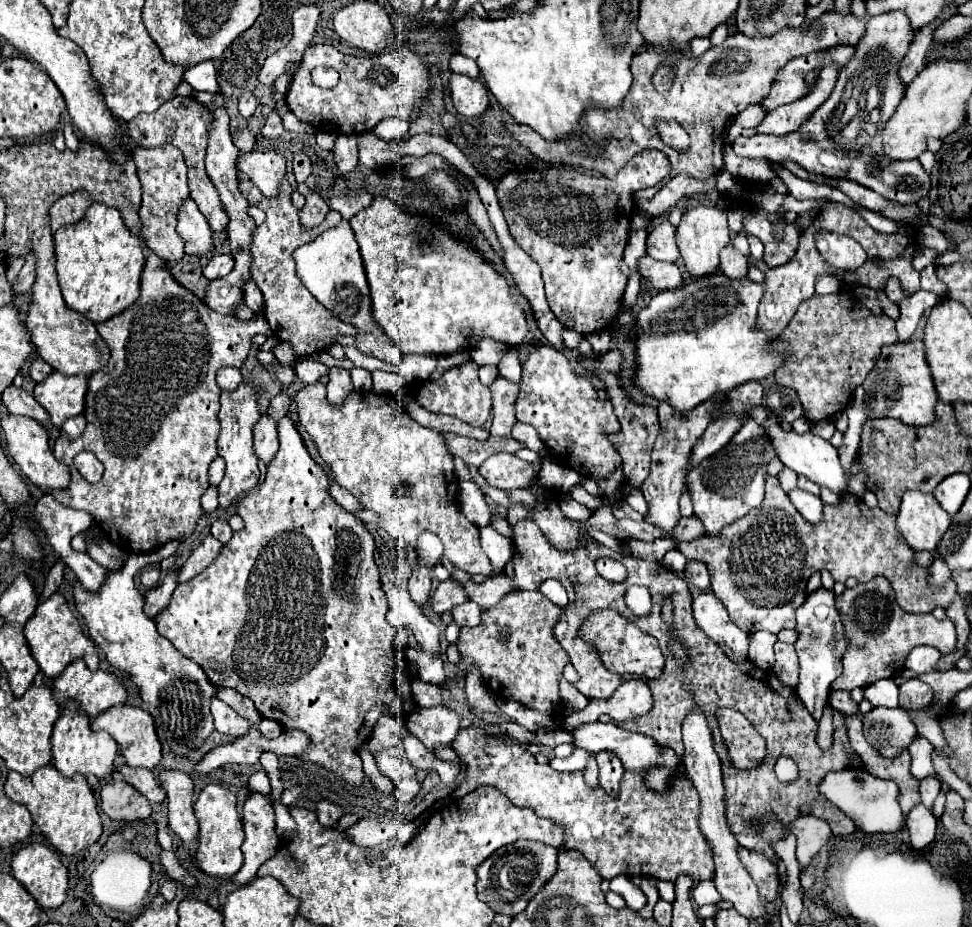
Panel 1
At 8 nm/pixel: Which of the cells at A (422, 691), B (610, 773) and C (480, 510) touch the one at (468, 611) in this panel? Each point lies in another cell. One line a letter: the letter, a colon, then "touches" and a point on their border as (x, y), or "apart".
A: apart
B: apart
C: apart

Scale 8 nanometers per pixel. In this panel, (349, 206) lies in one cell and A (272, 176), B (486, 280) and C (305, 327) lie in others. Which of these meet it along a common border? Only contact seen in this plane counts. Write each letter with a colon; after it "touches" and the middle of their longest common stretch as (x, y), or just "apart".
A: apart
B: touches (361, 209)
C: touches (339, 212)

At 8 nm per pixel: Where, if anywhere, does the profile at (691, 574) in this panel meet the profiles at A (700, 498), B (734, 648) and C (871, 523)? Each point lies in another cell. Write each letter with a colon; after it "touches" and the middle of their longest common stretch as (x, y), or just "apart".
A: apart
B: touches (702, 590)
C: touches (706, 565)

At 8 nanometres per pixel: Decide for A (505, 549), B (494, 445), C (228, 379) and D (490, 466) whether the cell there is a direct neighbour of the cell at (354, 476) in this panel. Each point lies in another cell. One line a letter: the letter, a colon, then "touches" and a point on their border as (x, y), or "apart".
A: touches (484, 551)
B: touches (447, 446)
C: apart
D: apart

